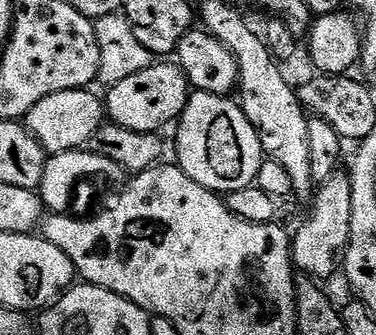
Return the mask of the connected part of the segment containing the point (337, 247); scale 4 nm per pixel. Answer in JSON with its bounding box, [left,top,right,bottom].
[292,172,350,280]

